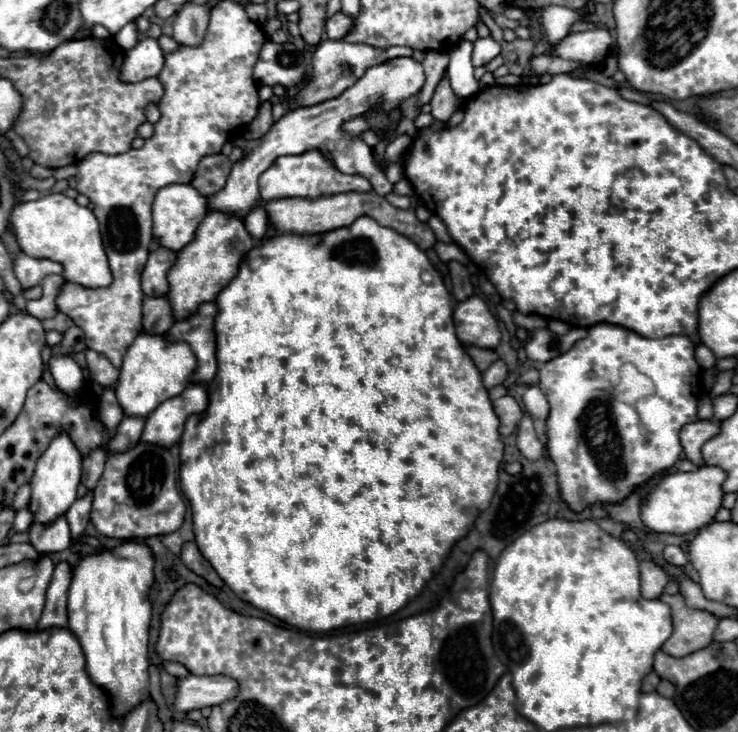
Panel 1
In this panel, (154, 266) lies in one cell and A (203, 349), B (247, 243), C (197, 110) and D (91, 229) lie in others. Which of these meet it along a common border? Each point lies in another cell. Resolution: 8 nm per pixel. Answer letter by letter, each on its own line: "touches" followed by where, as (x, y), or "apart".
A: apart
B: touches (168, 272)
C: touches (141, 274)
D: apart

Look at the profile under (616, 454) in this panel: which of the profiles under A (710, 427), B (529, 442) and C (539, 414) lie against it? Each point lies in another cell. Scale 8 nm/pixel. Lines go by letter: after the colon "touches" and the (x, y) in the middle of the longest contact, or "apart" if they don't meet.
A: touches (680, 430)
B: touches (546, 449)
C: touches (548, 412)

